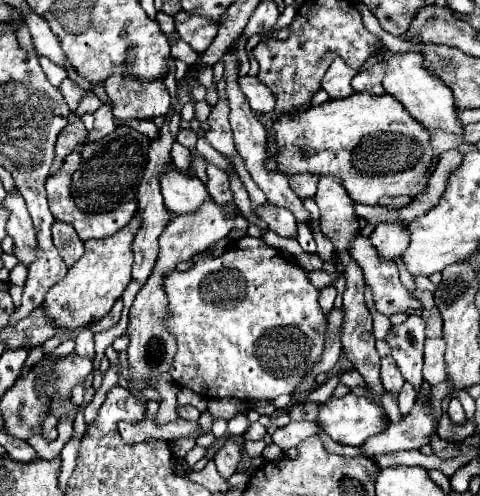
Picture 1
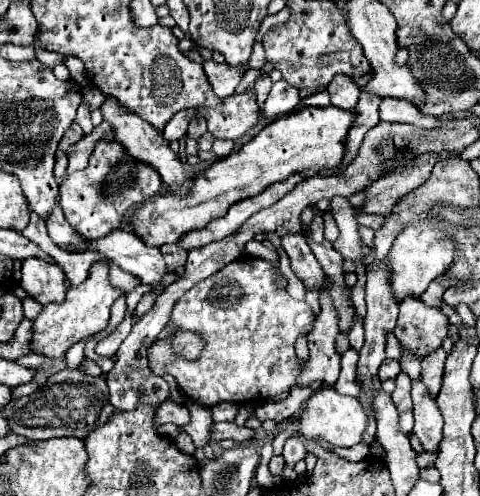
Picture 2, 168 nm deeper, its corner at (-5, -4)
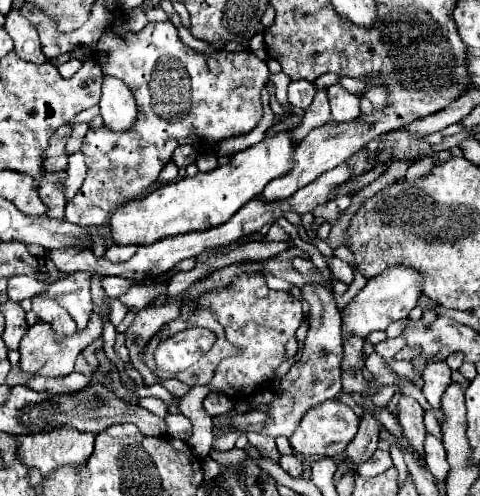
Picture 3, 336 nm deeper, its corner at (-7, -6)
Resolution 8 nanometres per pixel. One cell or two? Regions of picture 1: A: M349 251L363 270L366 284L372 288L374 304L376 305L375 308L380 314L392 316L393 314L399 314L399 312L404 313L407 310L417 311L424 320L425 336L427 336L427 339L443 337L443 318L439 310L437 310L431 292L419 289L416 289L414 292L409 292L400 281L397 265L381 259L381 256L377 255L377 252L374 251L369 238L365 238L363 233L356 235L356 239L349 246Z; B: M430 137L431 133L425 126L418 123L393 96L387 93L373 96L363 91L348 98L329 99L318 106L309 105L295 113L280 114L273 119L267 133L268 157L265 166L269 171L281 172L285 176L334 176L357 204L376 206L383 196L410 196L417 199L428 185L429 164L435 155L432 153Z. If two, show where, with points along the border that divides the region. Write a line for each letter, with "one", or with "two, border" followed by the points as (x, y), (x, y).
A: two, border (411, 292), (421, 302), (421, 310), (418, 312)
B: one

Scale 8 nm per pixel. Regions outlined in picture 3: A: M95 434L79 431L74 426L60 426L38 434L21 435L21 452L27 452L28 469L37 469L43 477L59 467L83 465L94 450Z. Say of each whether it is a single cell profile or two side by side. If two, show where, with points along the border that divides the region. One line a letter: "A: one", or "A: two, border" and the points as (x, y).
A: one

